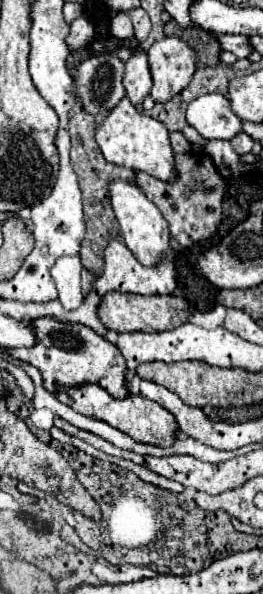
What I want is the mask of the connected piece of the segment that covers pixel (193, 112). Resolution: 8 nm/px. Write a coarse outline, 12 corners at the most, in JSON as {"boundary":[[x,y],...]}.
{"boundary":[[220,95],[188,105],[186,121],[204,139],[232,139],[242,119]]}

